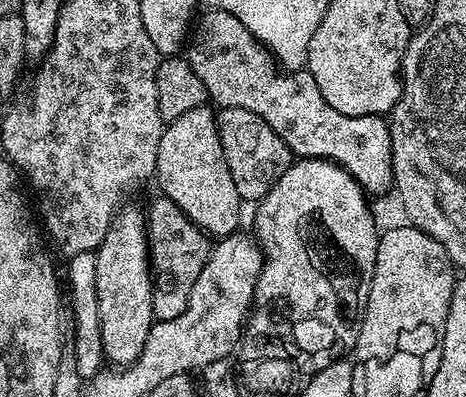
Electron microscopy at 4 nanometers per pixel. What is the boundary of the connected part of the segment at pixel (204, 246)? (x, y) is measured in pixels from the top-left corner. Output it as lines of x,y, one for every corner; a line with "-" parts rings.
156,194
156,199
145,207
147,221
147,250
151,257
151,300
156,320
173,321
185,313
189,297
193,293
193,284
205,269
205,261
211,256
212,240
185,213
181,213
172,199

